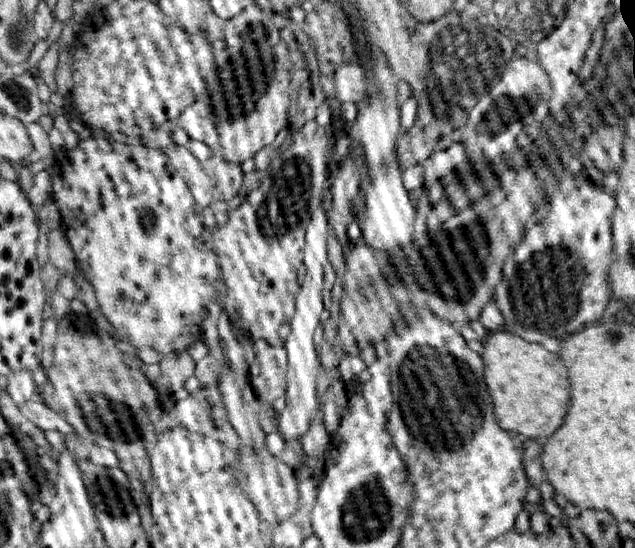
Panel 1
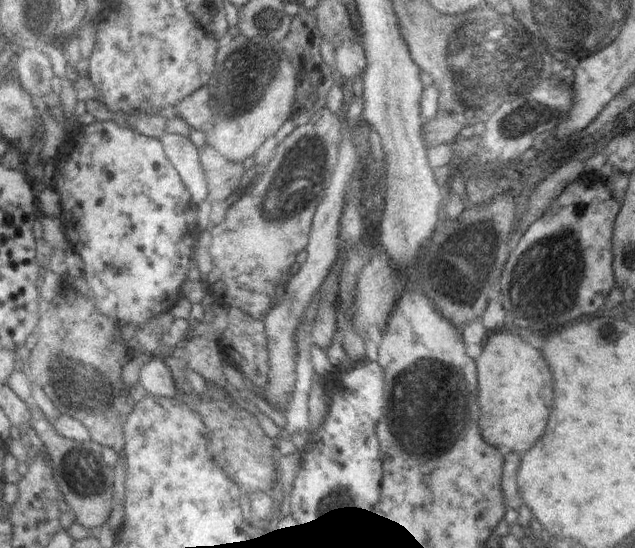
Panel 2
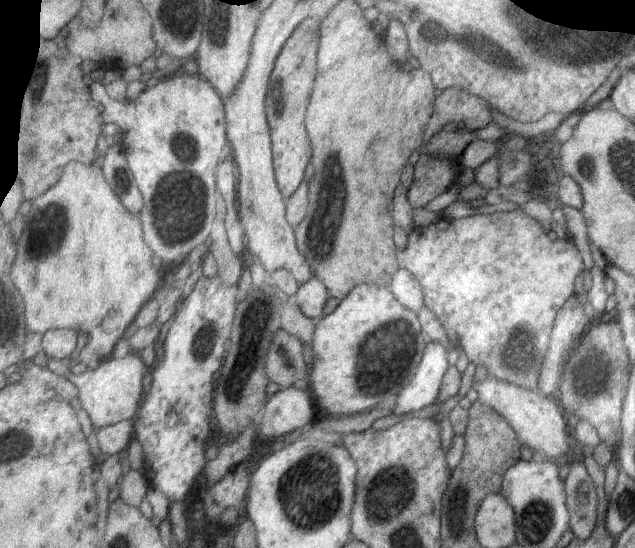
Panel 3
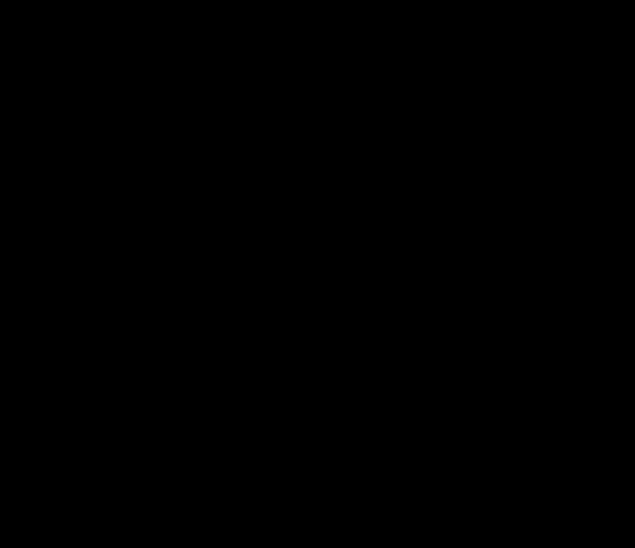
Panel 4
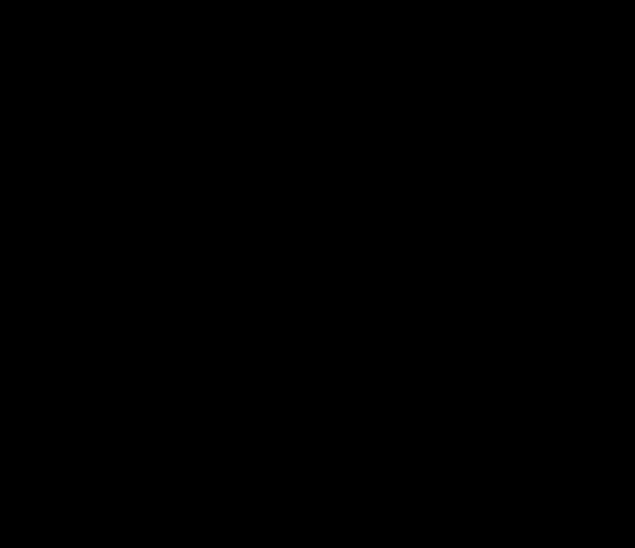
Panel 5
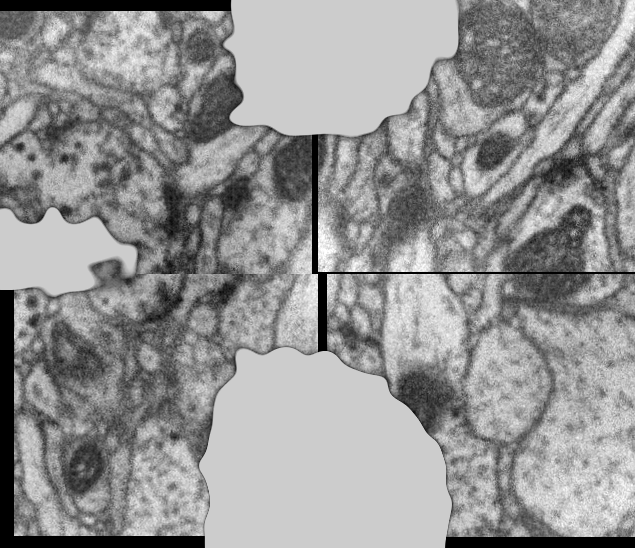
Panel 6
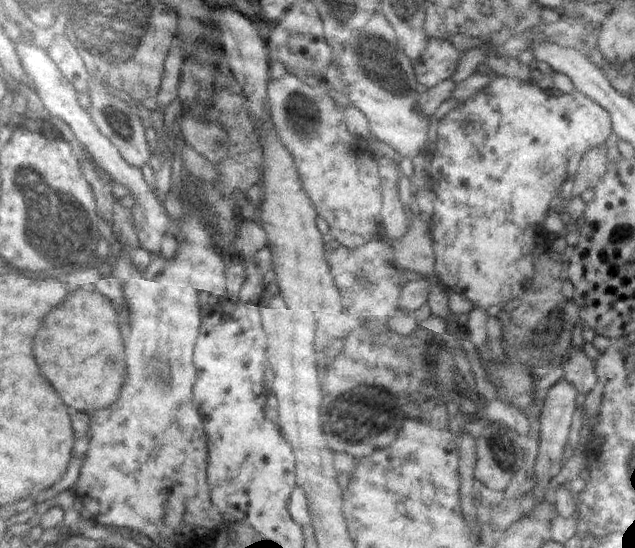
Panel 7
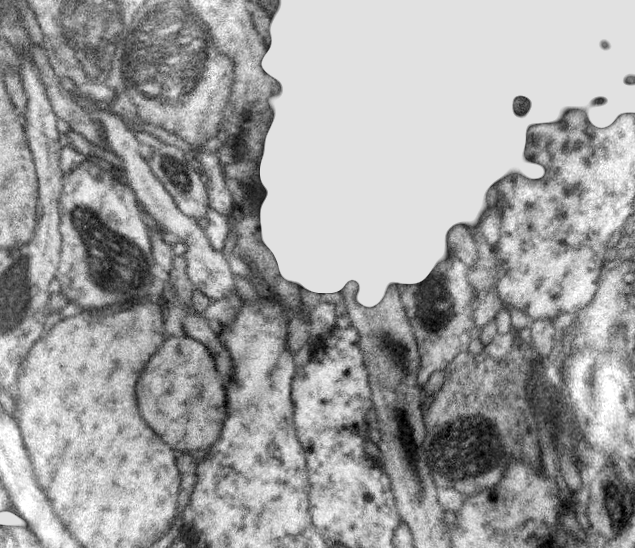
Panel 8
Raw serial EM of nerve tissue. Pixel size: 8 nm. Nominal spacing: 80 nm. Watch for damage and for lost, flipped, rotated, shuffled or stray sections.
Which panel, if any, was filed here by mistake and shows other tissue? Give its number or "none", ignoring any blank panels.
3

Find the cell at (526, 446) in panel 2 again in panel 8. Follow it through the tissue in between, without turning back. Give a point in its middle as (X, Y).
(178, 395)

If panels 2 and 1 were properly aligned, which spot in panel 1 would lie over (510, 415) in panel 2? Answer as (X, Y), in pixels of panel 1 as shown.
(522, 407)

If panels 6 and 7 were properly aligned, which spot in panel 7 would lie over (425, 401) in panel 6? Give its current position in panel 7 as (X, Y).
(156, 368)

